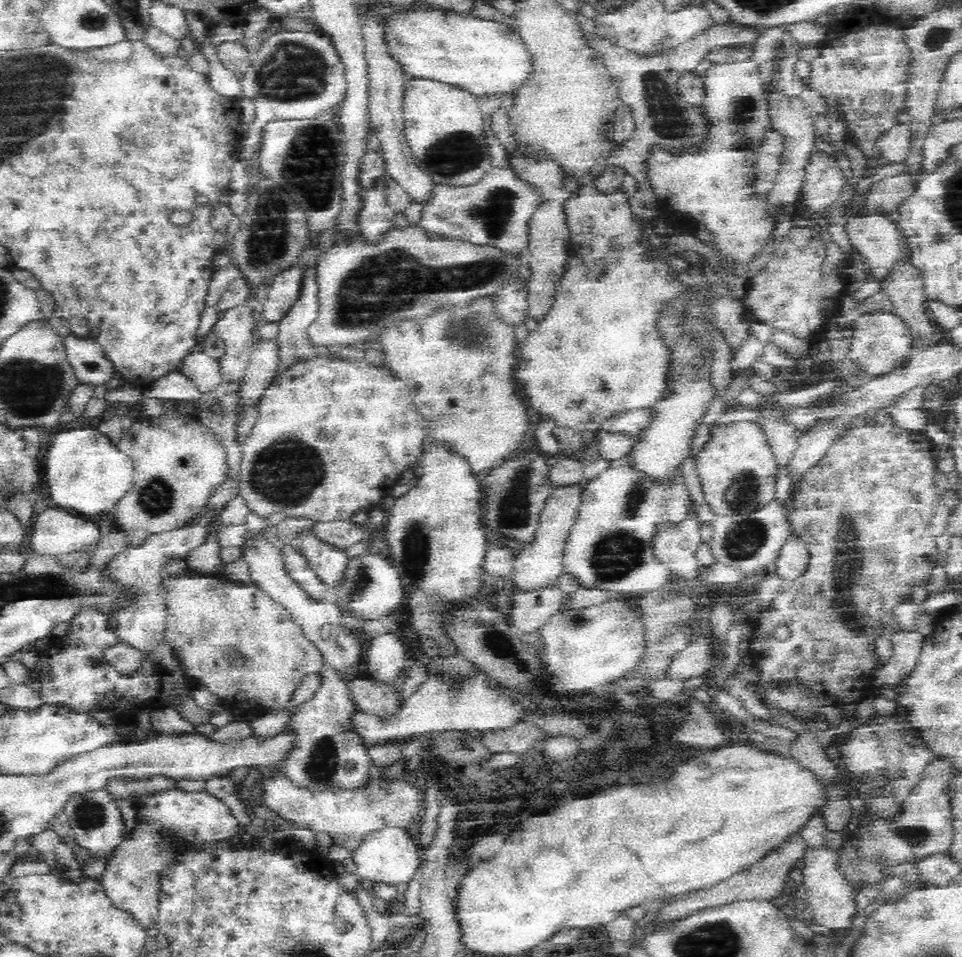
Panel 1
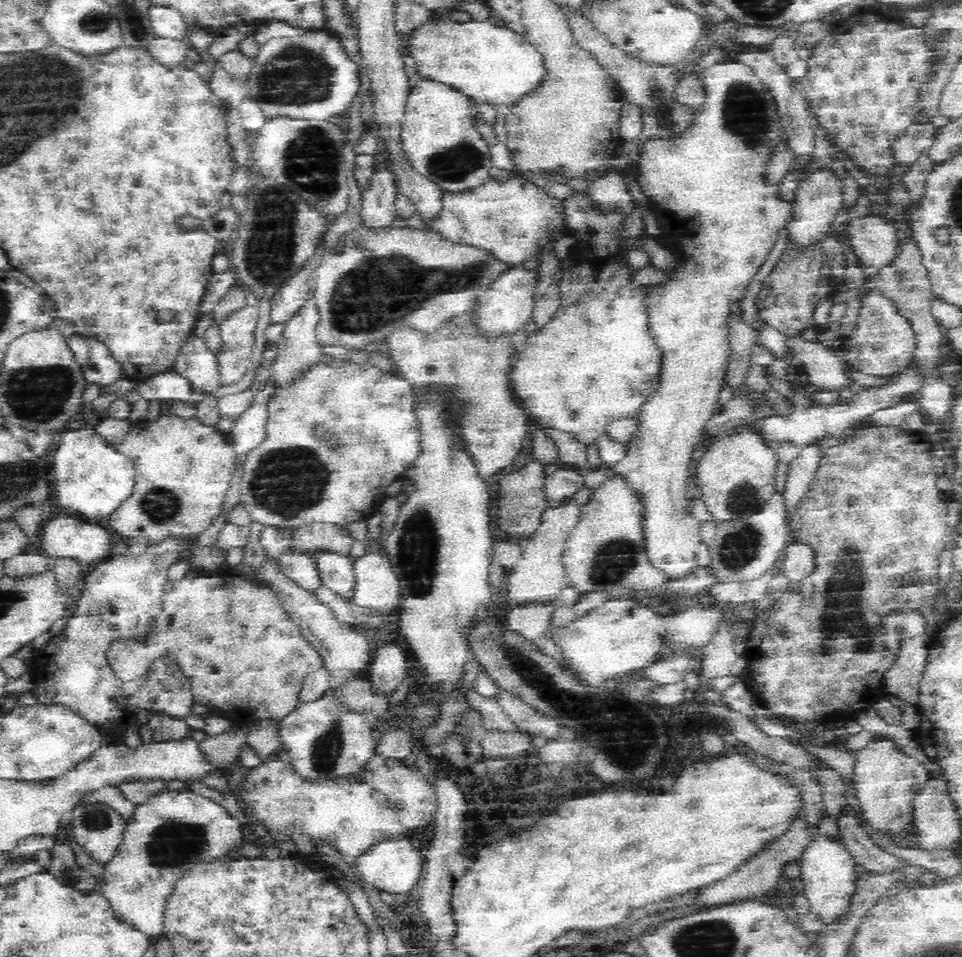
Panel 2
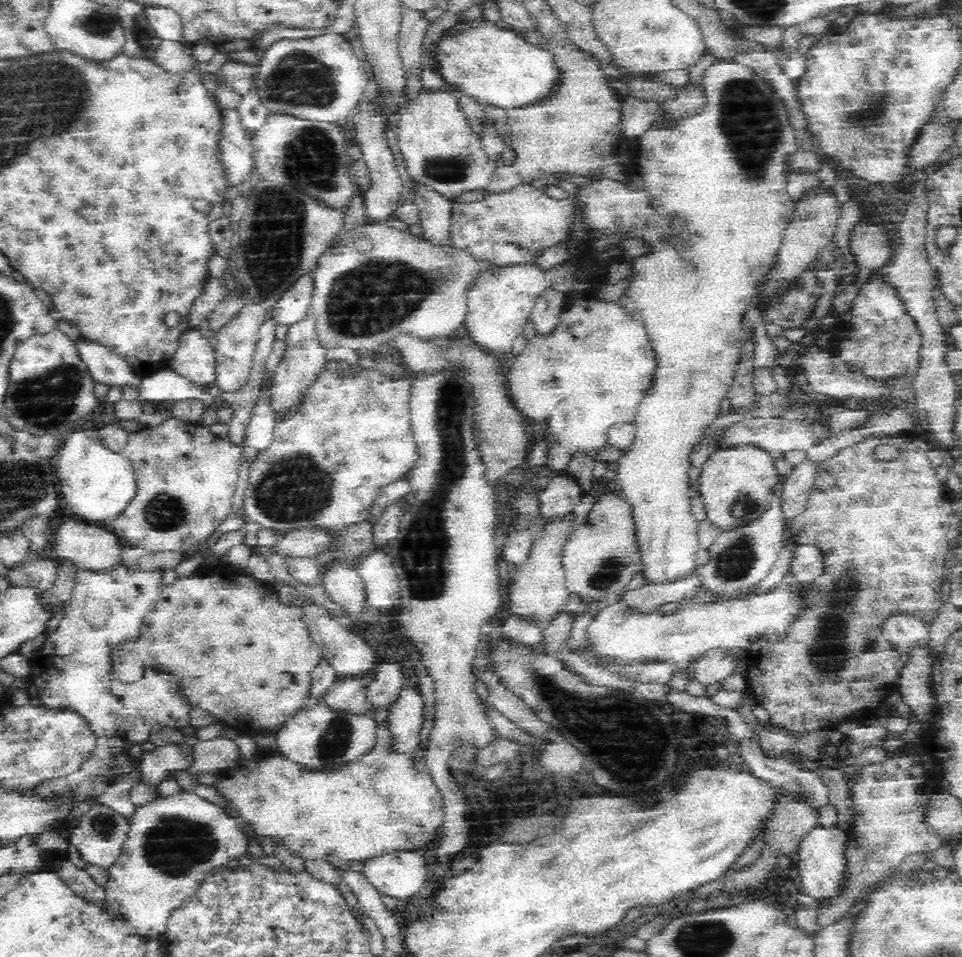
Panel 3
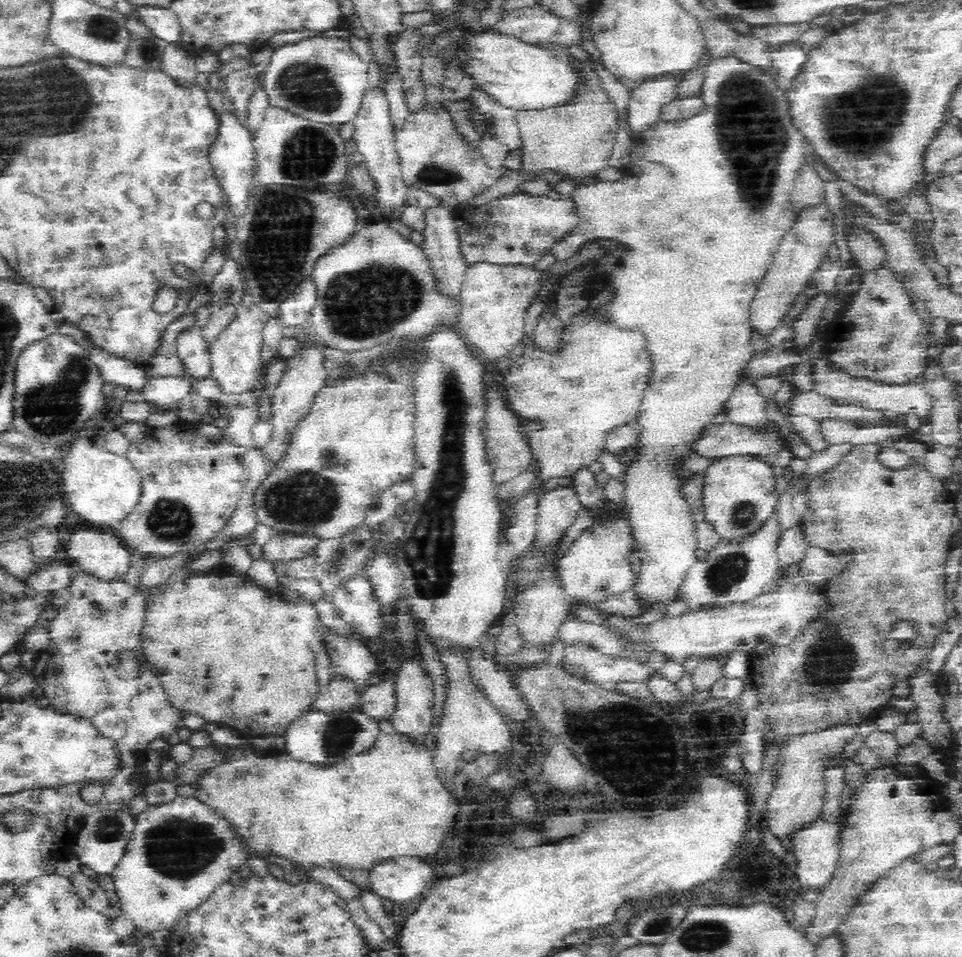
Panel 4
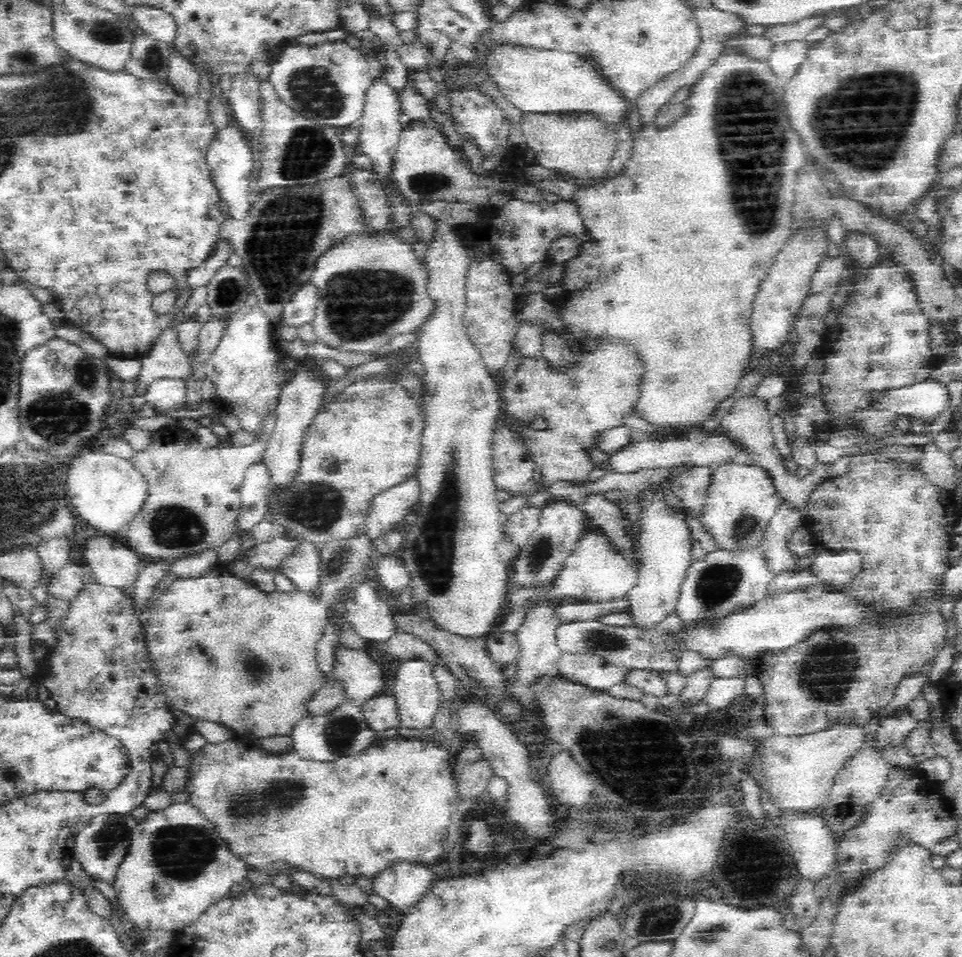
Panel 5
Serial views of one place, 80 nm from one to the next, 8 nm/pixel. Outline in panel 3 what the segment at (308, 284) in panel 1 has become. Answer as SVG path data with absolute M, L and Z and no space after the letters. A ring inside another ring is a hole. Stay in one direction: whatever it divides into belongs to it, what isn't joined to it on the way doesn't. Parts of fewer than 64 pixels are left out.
M308 310L308 314L298 322L288 327L285 338L286 350L281 357L280 363L273 373L273 387L271 388L271 404L277 415L283 415L288 409L298 406L301 392L317 377L317 374L327 366L325 351L319 341L316 331L316 317Z

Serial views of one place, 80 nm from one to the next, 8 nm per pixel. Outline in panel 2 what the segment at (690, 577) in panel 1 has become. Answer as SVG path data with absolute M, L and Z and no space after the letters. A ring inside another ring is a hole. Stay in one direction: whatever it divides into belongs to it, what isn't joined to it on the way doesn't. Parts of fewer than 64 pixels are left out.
M727 60L724 62L717 62L707 69L703 69L700 74L704 88L705 101L701 107L696 111L697 118L695 119L695 126L684 134L678 141L654 140L648 142L643 149L643 156L638 162L640 167L640 176L636 176L642 194L649 201L649 207L655 214L655 218L660 220L662 226L666 226L668 232L668 240L664 242L666 246L670 246L668 250L676 255L678 261L678 268L671 270L670 280L664 281L664 286L659 286L659 289L654 289L650 294L648 301L648 312L650 312L650 330L652 335L656 337L655 342L658 343L663 354L662 372L660 372L660 386L656 388L656 393L652 398L648 398L647 402L642 406L640 414L638 414L638 430L634 439L627 442L628 452L626 458L616 462L610 467L612 473L623 474L628 481L631 482L632 489L642 493L644 503L648 505L647 518L644 522L644 537L647 538L645 544L648 559L652 565L664 570L671 579L680 579L688 576L694 568L696 568L696 551L698 545L701 543L701 534L699 531L700 521L687 510L688 501L686 498L686 486L688 486L687 478L689 476L690 466L693 460L692 452L694 447L701 440L702 430L704 430L706 422L718 412L718 396L724 384L725 370L727 362L729 361L729 346L727 339L727 318L729 317L729 310L731 304L740 302L744 298L744 294L748 290L748 285L751 278L759 272L759 269L766 262L770 250L774 248L778 234L784 232L787 224L793 219L793 203L782 201L778 197L778 188L780 186L768 187L764 183L763 172L767 169L766 162L770 152L774 150L774 146L778 146L780 142L786 142L786 135L784 129L780 127L780 119L776 113L775 102L773 96L767 93L763 88L763 82L760 77L756 75L755 70L748 64L744 64L740 60Z

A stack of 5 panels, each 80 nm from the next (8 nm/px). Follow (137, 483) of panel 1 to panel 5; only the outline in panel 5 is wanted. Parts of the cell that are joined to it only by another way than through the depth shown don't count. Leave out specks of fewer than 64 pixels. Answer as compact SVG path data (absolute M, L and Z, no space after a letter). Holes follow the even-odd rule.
M268 412L263 422L261 436L247 446L206 446L198 441L197 435L175 425L152 432L152 442L146 450L138 450L132 455L132 464L139 470L147 484L147 497L141 509L127 522L119 535L134 552L154 558L181 559L203 550L217 548L234 536L235 520L240 510L240 490L244 472L248 465L263 460L264 451L272 437L276 416Z

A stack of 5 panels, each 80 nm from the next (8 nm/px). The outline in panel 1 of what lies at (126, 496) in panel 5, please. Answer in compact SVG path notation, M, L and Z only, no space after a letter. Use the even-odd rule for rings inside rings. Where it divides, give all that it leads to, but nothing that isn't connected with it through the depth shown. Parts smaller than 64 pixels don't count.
M82 426L50 434L50 444L42 462L42 476L50 500L59 508L70 508L70 512L86 516L111 513L132 486L134 475L132 459L98 428Z

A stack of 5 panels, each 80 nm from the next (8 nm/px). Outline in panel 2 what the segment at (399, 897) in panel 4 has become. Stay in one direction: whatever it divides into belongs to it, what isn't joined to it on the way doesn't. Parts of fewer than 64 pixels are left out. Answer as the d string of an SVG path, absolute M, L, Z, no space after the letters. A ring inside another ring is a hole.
M388 835L371 844L356 857L357 869L361 876L379 892L396 893L398 896L406 894L407 896L417 886L416 884L420 884L421 868L424 862L421 853L416 850L406 835L403 837Z

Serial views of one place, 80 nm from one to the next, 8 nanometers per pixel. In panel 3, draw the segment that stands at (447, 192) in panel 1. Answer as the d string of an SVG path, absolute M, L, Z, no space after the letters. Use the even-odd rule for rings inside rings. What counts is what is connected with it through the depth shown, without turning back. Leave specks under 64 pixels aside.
M522 182L504 192L488 190L484 198L473 201L449 200L449 242L499 267L533 263L545 248L569 238L574 220L573 204L569 199L554 200L540 188Z

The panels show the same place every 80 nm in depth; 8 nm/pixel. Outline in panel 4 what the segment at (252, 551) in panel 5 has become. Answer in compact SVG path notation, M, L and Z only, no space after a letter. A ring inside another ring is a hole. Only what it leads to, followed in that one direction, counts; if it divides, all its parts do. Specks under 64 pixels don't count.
M308 533L277 534L262 546L262 556L270 562L288 562L298 558L312 556L322 537Z

